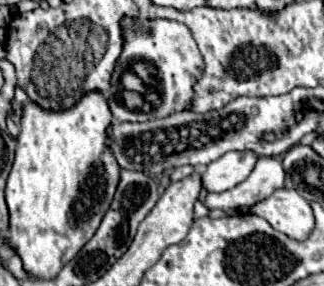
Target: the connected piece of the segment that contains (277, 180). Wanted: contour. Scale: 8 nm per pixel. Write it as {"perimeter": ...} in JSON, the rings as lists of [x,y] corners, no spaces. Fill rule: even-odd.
{"perimeter":[[[261,157],[251,175],[223,193],[209,193],[205,205],[209,209],[237,209],[237,207],[253,207],[257,201],[269,197],[275,189],[285,185],[285,171],[281,159],[277,157]]]}

